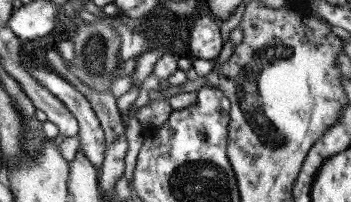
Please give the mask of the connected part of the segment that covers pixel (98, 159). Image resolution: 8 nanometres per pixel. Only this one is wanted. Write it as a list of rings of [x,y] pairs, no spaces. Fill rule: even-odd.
[[[27,68],[31,77],[42,87],[46,87],[72,113],[77,122],[77,138],[82,154],[96,167],[99,173],[104,154],[104,135],[97,116],[91,109],[89,102],[75,88],[55,72]]]

